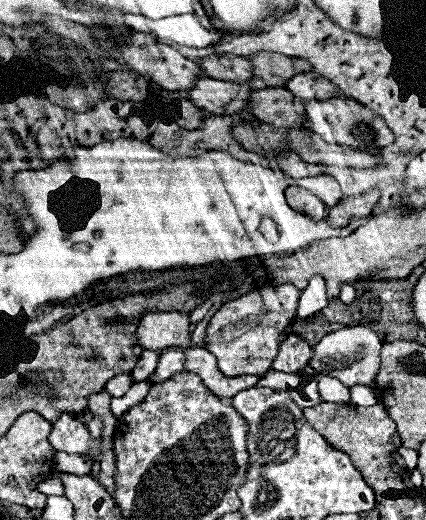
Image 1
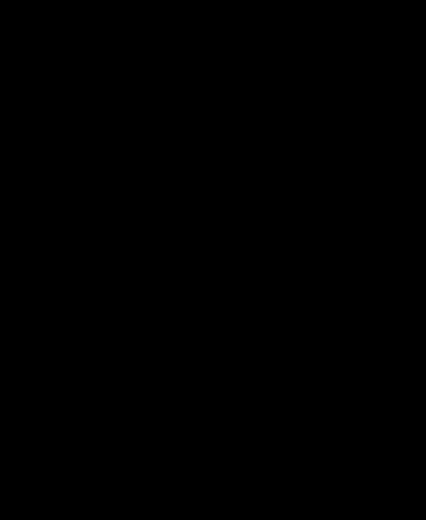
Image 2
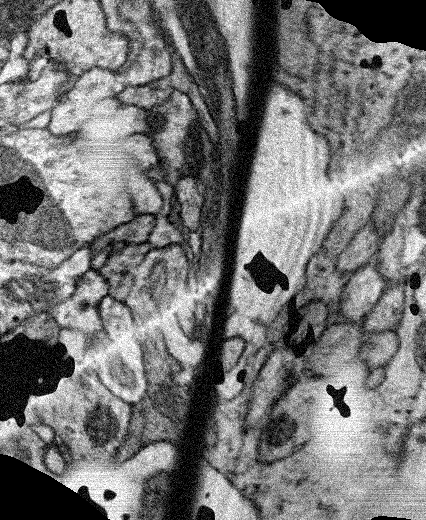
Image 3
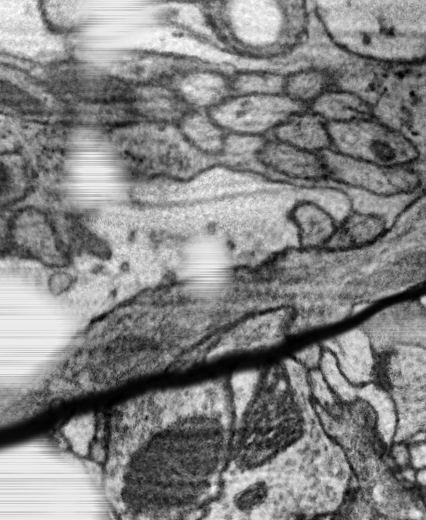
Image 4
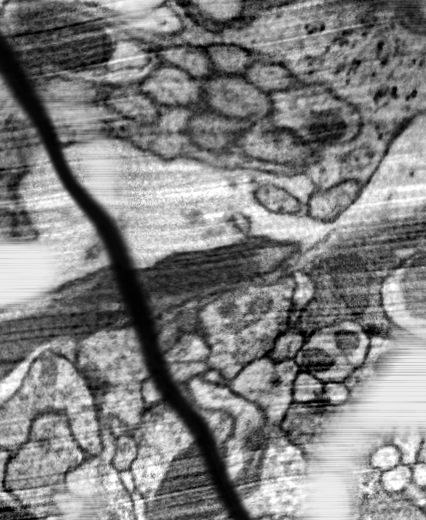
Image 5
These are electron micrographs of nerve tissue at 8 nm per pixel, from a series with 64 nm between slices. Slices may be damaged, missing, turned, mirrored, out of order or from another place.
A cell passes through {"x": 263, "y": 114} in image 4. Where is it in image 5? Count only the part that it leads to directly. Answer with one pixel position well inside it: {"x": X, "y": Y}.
{"x": 169, "y": 85}

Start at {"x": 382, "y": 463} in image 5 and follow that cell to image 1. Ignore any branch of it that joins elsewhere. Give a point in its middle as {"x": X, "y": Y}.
{"x": 408, "y": 459}

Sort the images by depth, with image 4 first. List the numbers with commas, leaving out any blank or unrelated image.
4, 1, 3, 5

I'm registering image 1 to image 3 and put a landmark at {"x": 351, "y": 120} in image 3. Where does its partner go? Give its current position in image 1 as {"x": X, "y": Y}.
{"x": 26, "y": 122}

